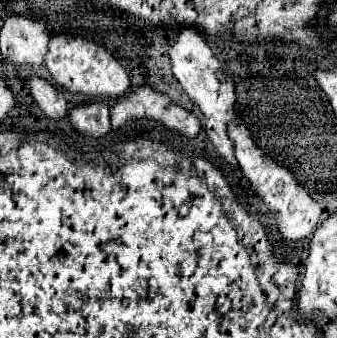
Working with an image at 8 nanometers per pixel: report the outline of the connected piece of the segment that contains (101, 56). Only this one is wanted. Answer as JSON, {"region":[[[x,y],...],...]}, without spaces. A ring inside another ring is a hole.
{"region":[[[66,36],[50,38],[46,68],[62,90],[86,96],[86,100],[90,102],[110,102],[116,100],[118,96],[126,96],[130,90],[130,78],[126,70],[104,50],[104,46],[92,40],[66,38]]]}

